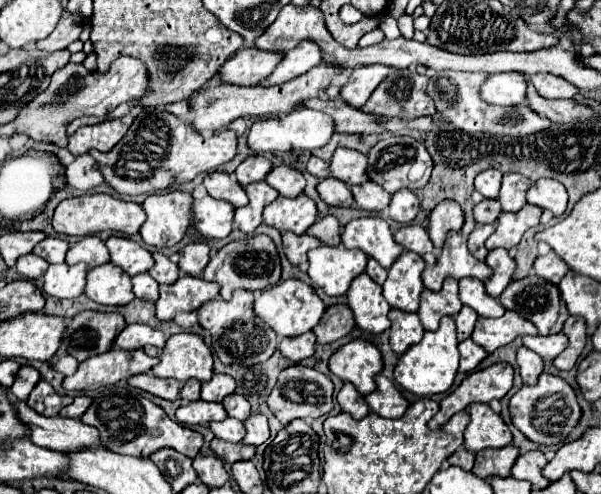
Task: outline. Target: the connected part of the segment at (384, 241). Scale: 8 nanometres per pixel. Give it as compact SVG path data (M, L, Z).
M380 217L354 219L342 229L342 245L346 249L360 249L368 257L376 259L386 271L404 251L394 243L390 225Z

